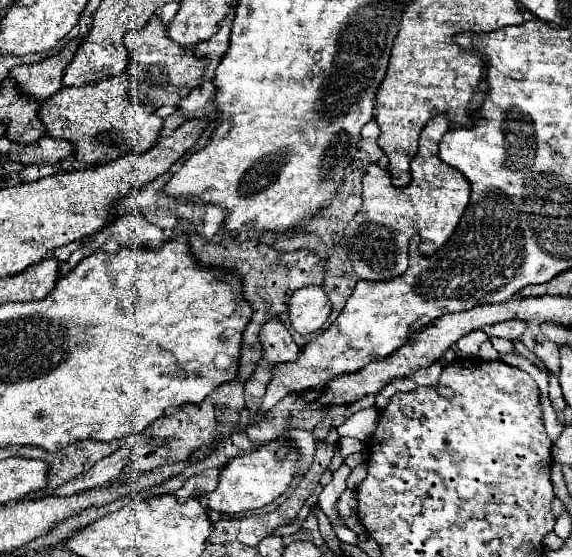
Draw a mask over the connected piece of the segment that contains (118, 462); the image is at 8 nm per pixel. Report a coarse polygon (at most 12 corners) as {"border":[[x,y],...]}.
{"border":[[117,449],[91,471],[55,489],[55,495],[73,495],[111,483],[119,477],[131,455]]}

